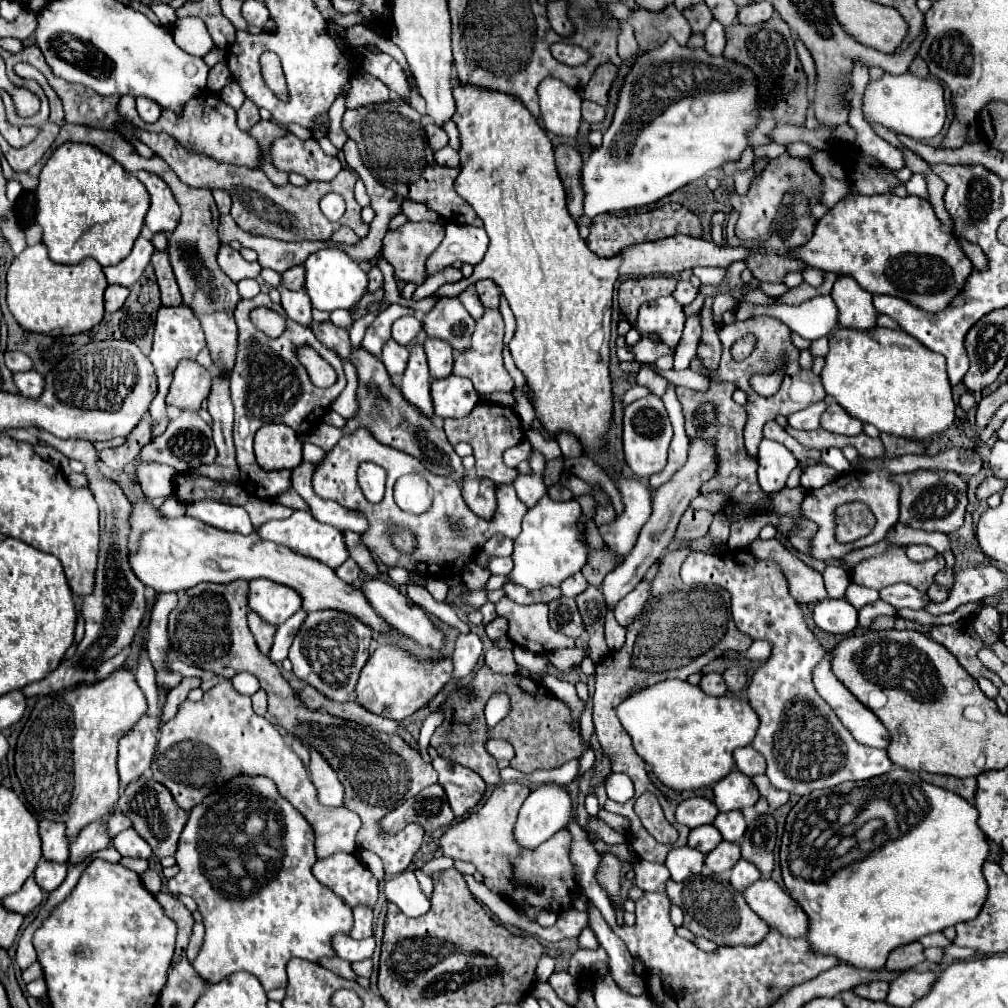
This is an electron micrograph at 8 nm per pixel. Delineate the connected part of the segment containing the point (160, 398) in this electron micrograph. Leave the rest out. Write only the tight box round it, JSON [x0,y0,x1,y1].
[149,306,205,436]

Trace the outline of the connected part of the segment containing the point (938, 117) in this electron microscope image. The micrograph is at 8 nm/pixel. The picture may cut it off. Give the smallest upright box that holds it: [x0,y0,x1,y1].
[863,72,945,140]

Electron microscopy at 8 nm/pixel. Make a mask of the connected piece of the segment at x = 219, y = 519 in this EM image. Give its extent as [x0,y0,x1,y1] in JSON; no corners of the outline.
[187,500,253,534]

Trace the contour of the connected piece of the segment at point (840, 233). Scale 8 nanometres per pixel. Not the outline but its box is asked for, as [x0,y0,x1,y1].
[793,194,973,312]

